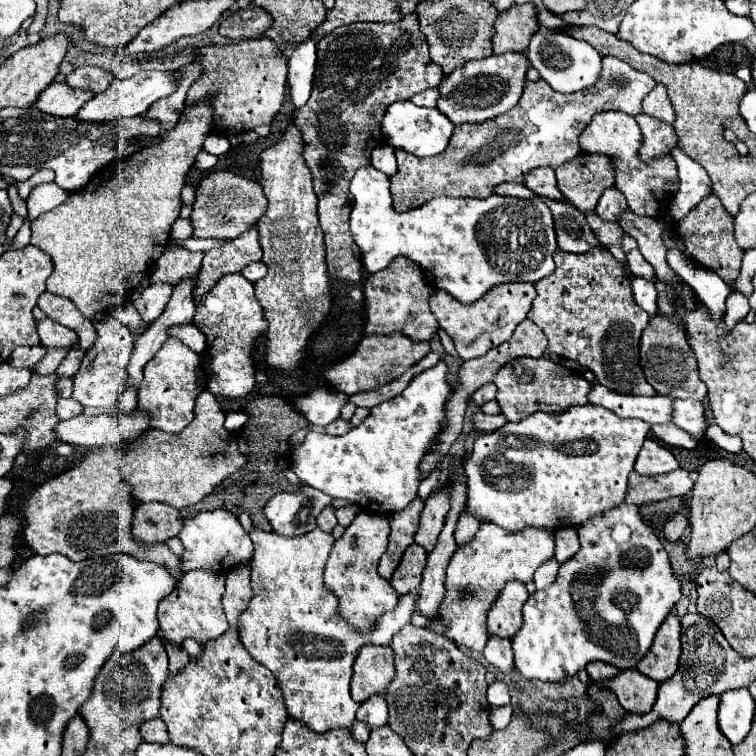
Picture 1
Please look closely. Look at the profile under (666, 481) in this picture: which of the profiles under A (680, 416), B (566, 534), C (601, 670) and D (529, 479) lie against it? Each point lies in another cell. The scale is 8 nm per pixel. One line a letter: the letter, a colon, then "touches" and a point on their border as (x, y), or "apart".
A: apart
B: apart
C: apart
D: touches (626, 486)

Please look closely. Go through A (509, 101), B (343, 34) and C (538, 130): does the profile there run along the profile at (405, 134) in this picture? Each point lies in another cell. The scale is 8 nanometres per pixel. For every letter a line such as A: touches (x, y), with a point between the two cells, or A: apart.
A: touches (445, 116)
B: touches (385, 113)
C: touches (427, 156)

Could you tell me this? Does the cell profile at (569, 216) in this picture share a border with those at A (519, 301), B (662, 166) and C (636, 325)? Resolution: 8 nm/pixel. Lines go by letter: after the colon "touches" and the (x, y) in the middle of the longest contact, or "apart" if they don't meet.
A: apart
B: apart
C: touches (580, 253)

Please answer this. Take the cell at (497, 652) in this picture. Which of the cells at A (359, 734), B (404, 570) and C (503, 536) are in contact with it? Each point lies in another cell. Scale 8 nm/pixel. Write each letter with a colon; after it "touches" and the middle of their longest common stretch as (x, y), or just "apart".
A: apart
B: apart
C: touches (486, 643)

